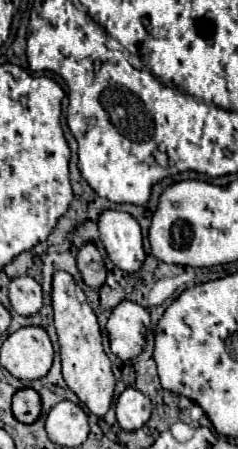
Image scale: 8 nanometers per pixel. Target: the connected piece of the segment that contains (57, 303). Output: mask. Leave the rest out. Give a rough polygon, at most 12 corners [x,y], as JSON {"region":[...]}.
{"region":[[52,280],[62,376],[96,416],[114,374],[84,290]]}

